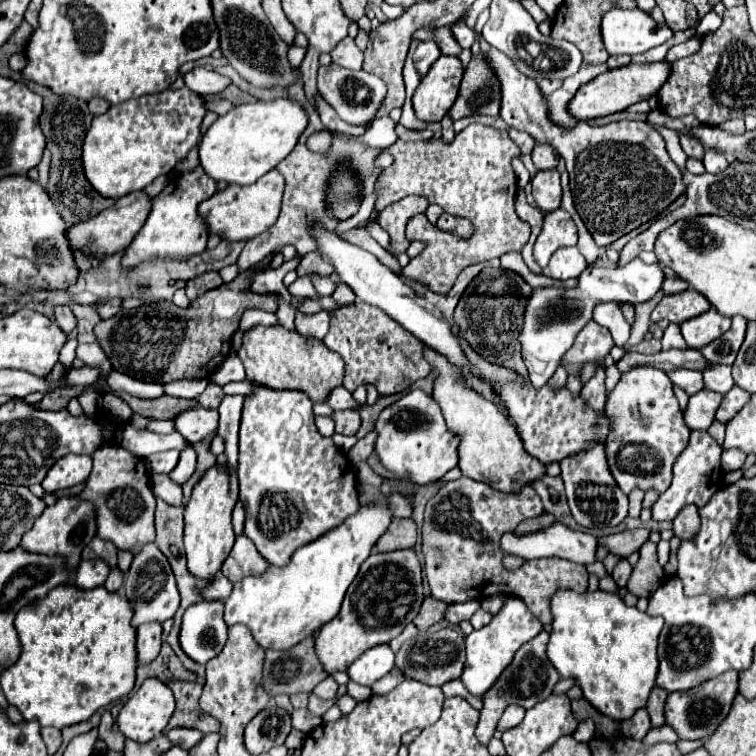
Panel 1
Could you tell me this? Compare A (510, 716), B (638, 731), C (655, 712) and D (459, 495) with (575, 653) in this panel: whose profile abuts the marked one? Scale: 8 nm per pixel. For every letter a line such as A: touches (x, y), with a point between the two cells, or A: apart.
A: apart
B: touches (633, 714)
C: touches (648, 695)
D: touches (554, 593)

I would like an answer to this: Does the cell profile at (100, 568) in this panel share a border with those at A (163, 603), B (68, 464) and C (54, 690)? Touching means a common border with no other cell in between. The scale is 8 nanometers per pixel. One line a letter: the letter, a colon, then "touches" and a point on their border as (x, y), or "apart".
A: apart
B: apart
C: touches (85, 589)

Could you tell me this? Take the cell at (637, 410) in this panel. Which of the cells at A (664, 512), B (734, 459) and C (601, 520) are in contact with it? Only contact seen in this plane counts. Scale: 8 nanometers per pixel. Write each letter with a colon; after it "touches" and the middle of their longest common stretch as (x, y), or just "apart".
A: touches (674, 461)
B: apart
C: touches (610, 471)

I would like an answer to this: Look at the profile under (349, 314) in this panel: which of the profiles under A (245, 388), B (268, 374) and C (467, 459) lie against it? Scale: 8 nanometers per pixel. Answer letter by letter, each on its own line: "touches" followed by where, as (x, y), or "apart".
A: apart
B: touches (339, 355)
C: touches (425, 358)

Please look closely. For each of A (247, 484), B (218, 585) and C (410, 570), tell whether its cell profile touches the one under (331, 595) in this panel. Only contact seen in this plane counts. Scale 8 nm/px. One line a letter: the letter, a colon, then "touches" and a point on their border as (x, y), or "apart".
A: touches (317, 538)
B: touches (230, 593)
C: touches (345, 592)

